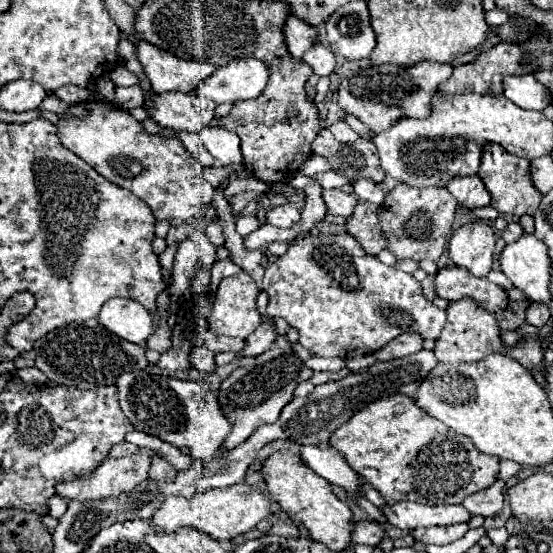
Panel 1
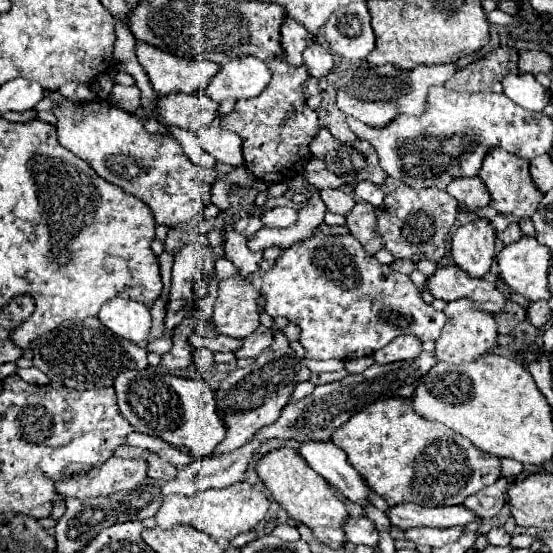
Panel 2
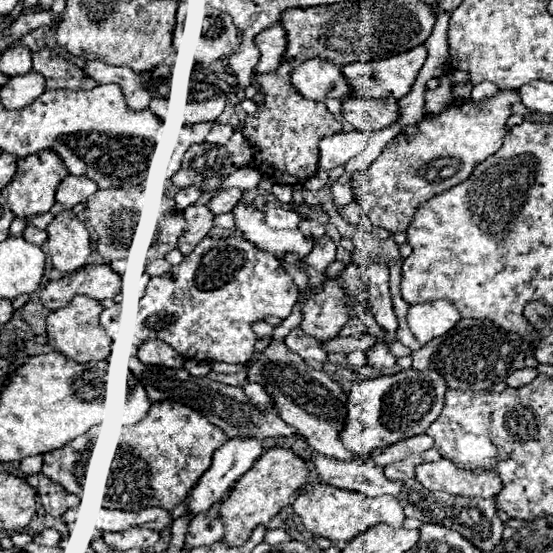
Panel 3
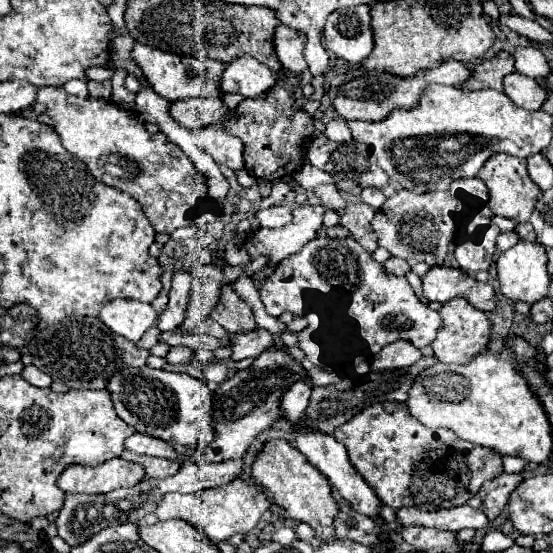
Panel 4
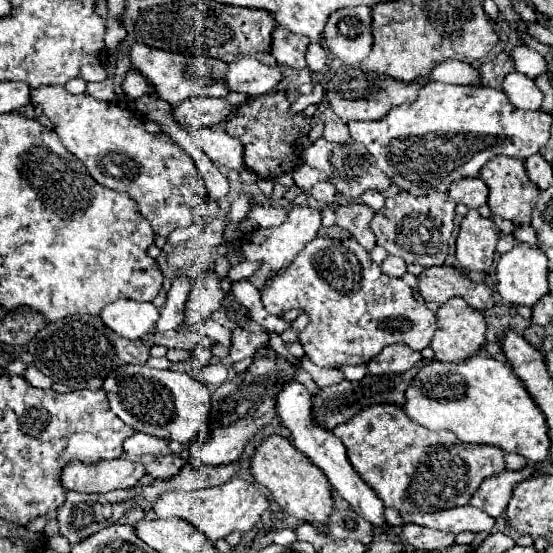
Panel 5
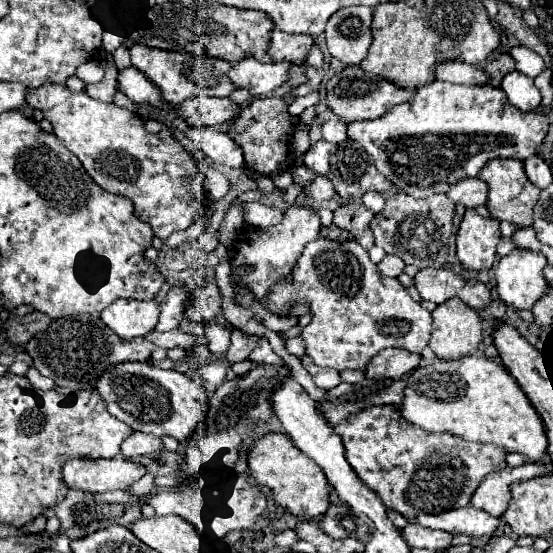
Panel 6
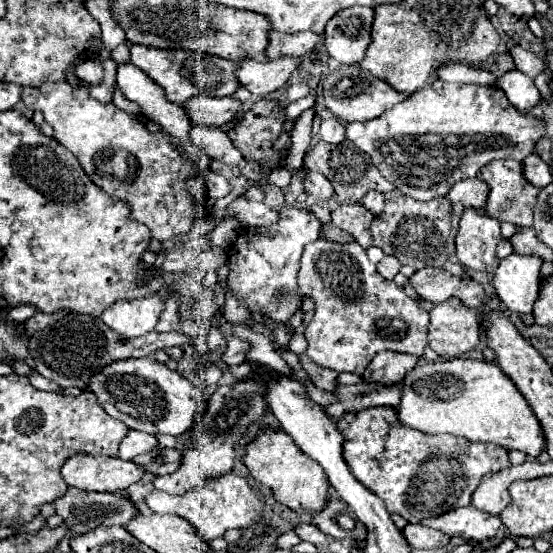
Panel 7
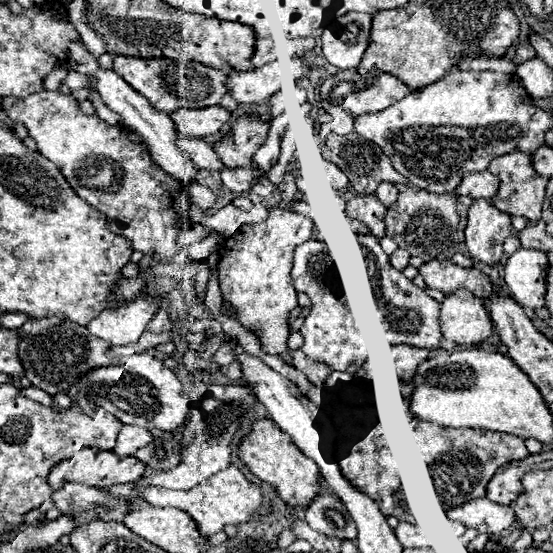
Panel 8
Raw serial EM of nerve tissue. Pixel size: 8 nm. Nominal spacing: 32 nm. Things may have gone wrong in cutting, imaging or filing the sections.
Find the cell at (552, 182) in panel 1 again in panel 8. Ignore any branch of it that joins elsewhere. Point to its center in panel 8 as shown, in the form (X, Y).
(547, 163)

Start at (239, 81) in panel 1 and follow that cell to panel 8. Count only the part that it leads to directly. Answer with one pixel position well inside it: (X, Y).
(251, 88)

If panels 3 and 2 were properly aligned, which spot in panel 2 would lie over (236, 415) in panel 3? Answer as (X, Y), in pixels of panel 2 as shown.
(321, 414)

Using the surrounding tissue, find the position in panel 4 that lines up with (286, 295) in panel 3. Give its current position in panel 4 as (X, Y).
(271, 294)

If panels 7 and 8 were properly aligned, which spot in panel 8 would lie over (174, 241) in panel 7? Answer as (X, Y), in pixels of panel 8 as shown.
(159, 251)

